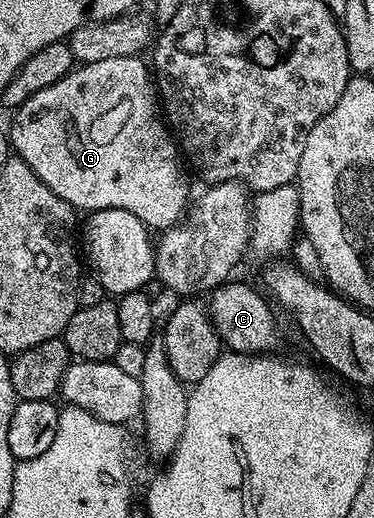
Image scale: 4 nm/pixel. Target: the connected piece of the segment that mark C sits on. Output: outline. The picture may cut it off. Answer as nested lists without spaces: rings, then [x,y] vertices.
[[[235,281],[222,282],[210,291],[208,298],[211,299],[205,302],[220,343],[237,354],[271,354],[278,351],[275,349],[279,346],[279,326],[271,311],[272,303],[262,293],[259,295],[249,283]]]

